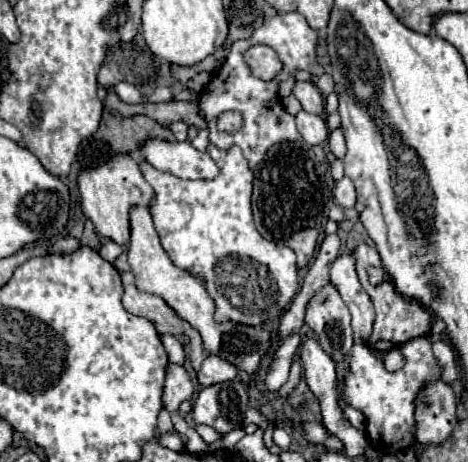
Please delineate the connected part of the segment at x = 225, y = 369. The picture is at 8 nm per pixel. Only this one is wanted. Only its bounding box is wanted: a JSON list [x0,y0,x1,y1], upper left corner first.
[196,356,236,386]

